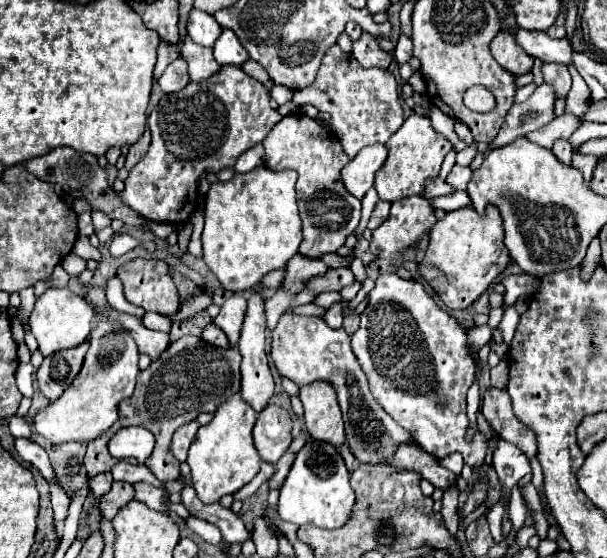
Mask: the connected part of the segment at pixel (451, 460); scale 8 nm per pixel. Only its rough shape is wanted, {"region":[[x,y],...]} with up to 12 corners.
{"region":[[452,454],[446,458],[436,458],[440,466],[452,470],[460,476],[462,456]]}

